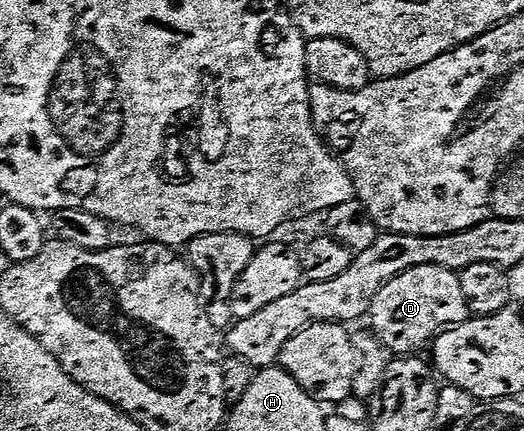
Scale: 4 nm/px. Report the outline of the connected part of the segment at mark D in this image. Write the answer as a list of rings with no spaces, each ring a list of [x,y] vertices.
[[[417,266],[408,268],[402,274],[397,274],[388,284],[380,288],[376,300],[370,305],[368,322],[374,325],[378,338],[391,350],[394,356],[418,356],[422,349],[429,347],[443,332],[461,326],[471,317],[469,306],[466,305],[466,296],[462,287],[462,279],[455,271],[439,266]]]

